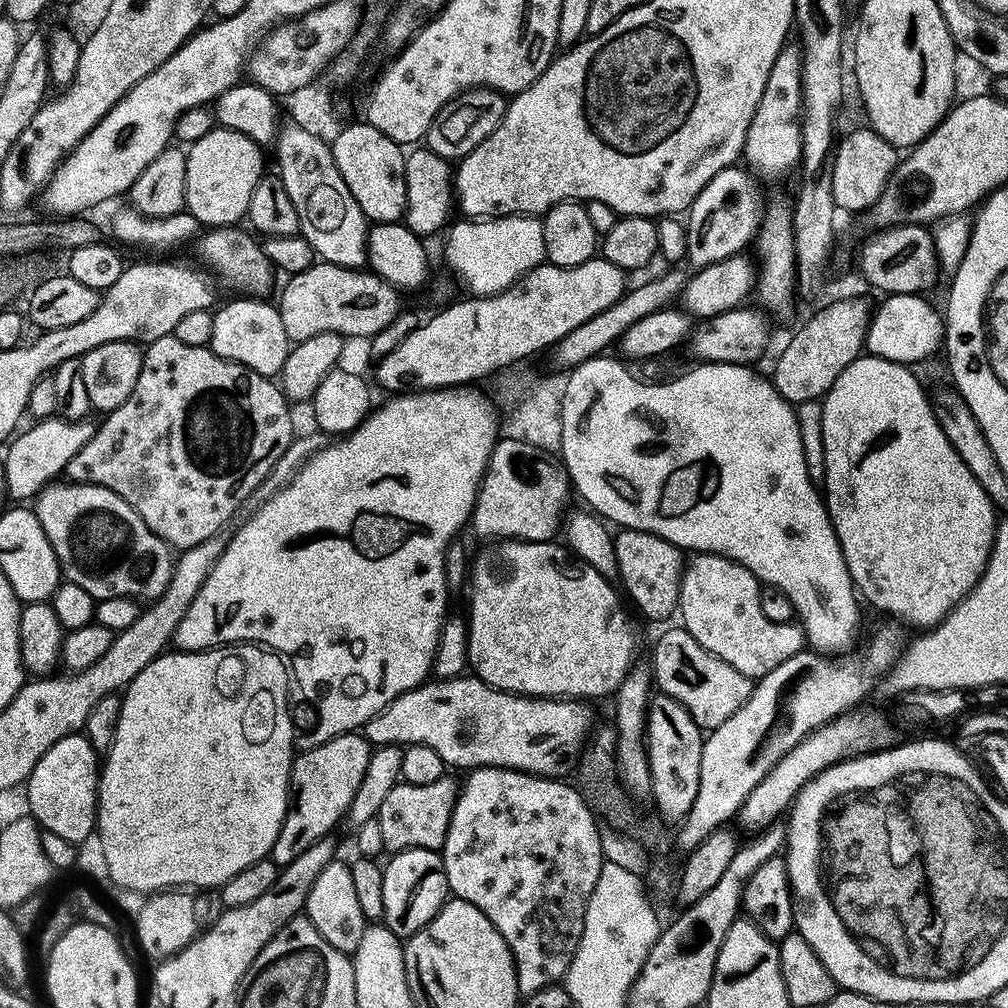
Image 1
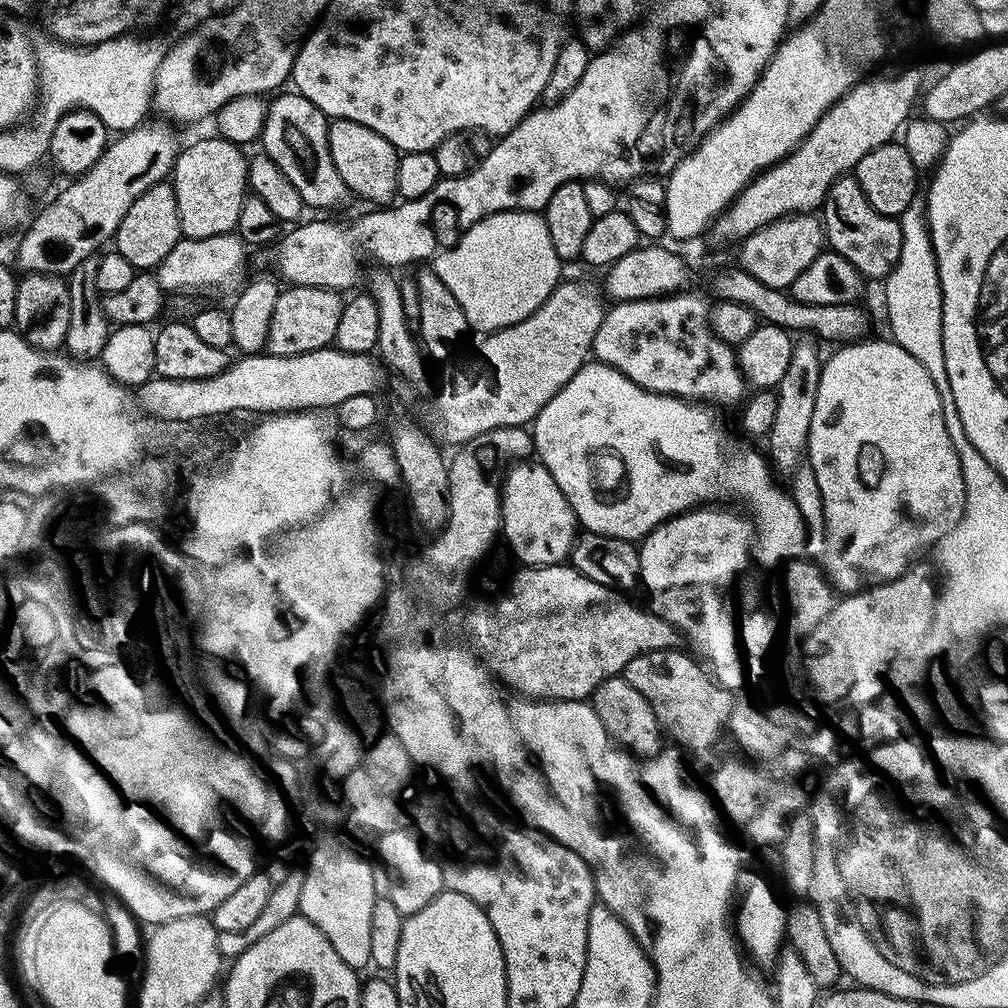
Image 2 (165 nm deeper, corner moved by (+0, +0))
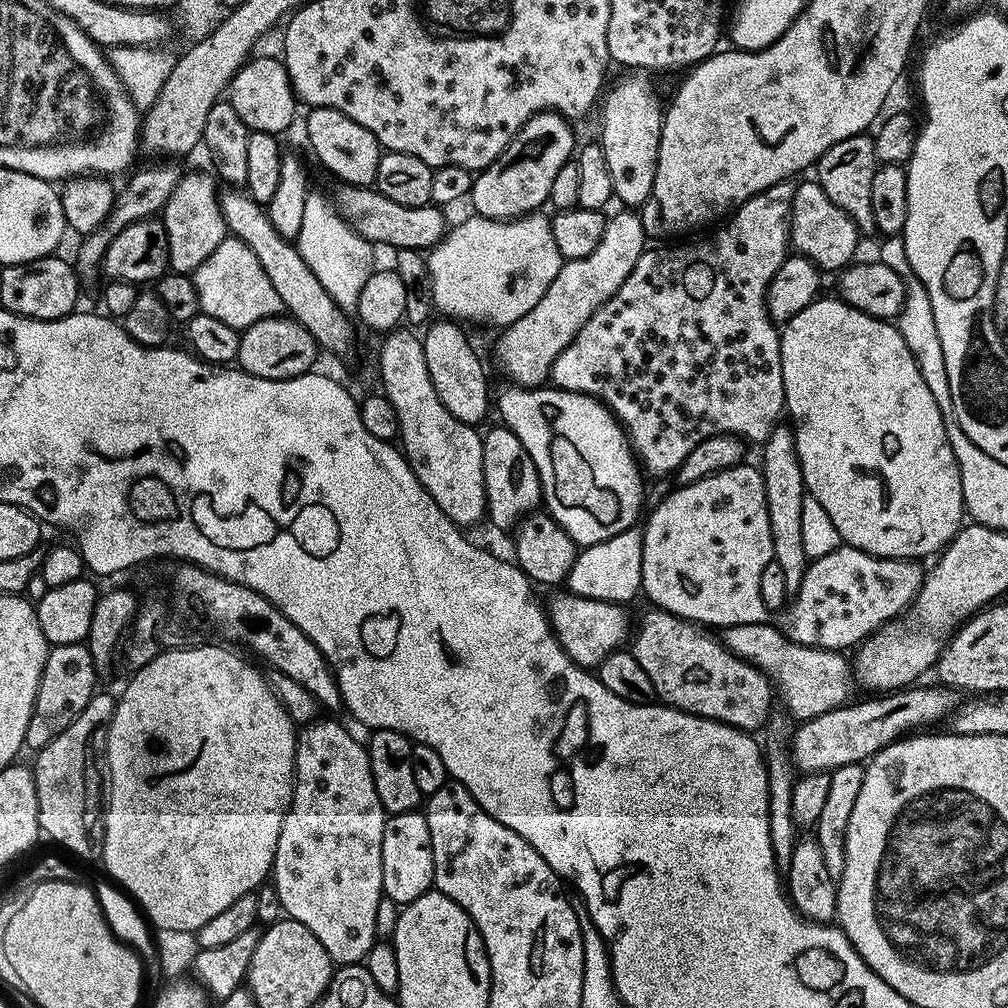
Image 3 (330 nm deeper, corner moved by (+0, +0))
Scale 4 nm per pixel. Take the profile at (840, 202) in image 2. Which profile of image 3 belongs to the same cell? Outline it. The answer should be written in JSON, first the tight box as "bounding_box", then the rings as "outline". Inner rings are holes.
{"bounding_box":[814,135,878,233],"outline":[[[871,135],[851,136],[826,150],[814,165],[814,179],[826,190],[826,195],[834,206],[846,210],[848,217],[855,222],[861,233],[876,232],[874,206],[870,206],[870,190],[874,187],[874,174],[878,167],[876,141]]]}

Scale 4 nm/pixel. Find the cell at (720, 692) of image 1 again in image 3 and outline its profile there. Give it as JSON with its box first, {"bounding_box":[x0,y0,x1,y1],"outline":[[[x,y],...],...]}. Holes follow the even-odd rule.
{"bounding_box":[630,611,774,734],"outline":[[[651,611],[645,614],[640,629],[637,632],[635,629],[630,640],[630,651],[638,662],[638,666],[642,666],[642,670],[646,670],[650,682],[654,682],[657,697],[671,707],[680,708],[695,716],[705,716],[711,720],[717,720],[732,728],[743,728],[749,734],[755,733],[755,728],[763,729],[774,708],[772,706],[774,688],[768,677],[753,664],[748,664],[742,658],[735,656],[717,637],[715,640],[714,637],[707,636],[704,633],[707,631],[693,621],[675,616],[673,612]]]}

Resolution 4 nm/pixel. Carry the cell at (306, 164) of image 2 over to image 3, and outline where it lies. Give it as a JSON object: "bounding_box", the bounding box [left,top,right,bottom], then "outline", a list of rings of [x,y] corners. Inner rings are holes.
{"bounding_box":[334,183,444,250],"outline":[[[341,183],[340,189],[334,195],[337,212],[344,217],[362,239],[373,246],[385,244],[391,250],[402,248],[418,248],[431,250],[444,239],[444,216],[439,207],[427,204],[426,206],[402,206],[386,198],[386,194],[376,191],[372,186],[357,186]]]}

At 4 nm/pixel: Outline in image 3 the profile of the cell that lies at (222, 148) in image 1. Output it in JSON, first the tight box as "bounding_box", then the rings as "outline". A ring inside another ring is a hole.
{"bounding_box":[162,172,226,274],"outline":[[[204,172],[181,175],[178,186],[174,186],[170,198],[163,206],[162,219],[168,243],[168,267],[173,272],[192,274],[226,237],[223,212],[220,209],[221,193],[216,190],[217,181],[212,176],[211,178]]]}

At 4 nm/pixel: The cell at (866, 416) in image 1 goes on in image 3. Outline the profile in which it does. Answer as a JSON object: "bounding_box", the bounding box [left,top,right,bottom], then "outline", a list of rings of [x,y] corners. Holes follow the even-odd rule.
{"bounding_box":[780,298,966,562],"outline":[[[839,298],[824,299],[816,299],[810,306],[806,306],[806,310],[790,318],[788,323],[783,325],[780,334],[784,406],[787,415],[792,415],[791,423],[795,425],[796,454],[800,460],[807,495],[816,500],[822,506],[822,510],[826,510],[826,514],[830,514],[830,522],[834,522],[834,530],[838,530],[840,539],[845,545],[862,550],[871,556],[886,556],[890,560],[916,562],[921,559],[919,556],[935,557],[954,539],[966,516],[959,464],[946,436],[942,410],[938,410],[938,402],[934,402],[934,394],[930,394],[930,386],[926,386],[926,381],[922,379],[922,370],[914,362],[914,354],[910,346],[906,346],[895,323],[879,320],[862,310],[851,308]]]}

